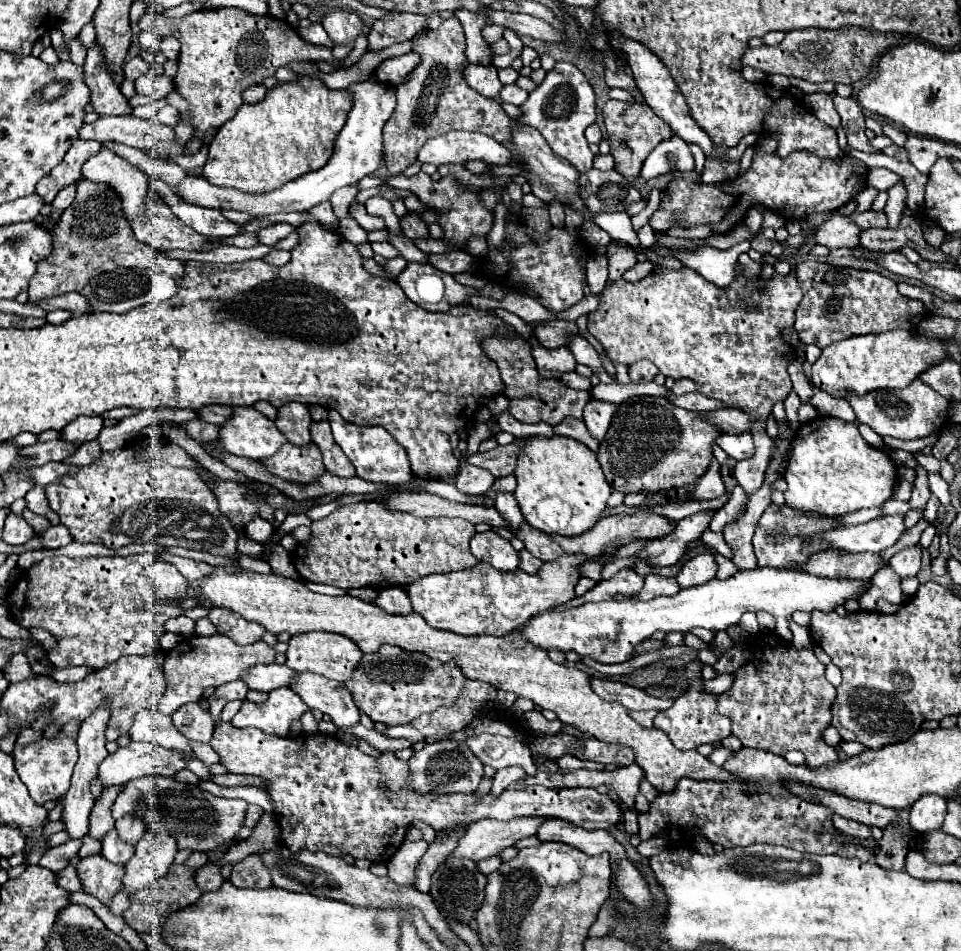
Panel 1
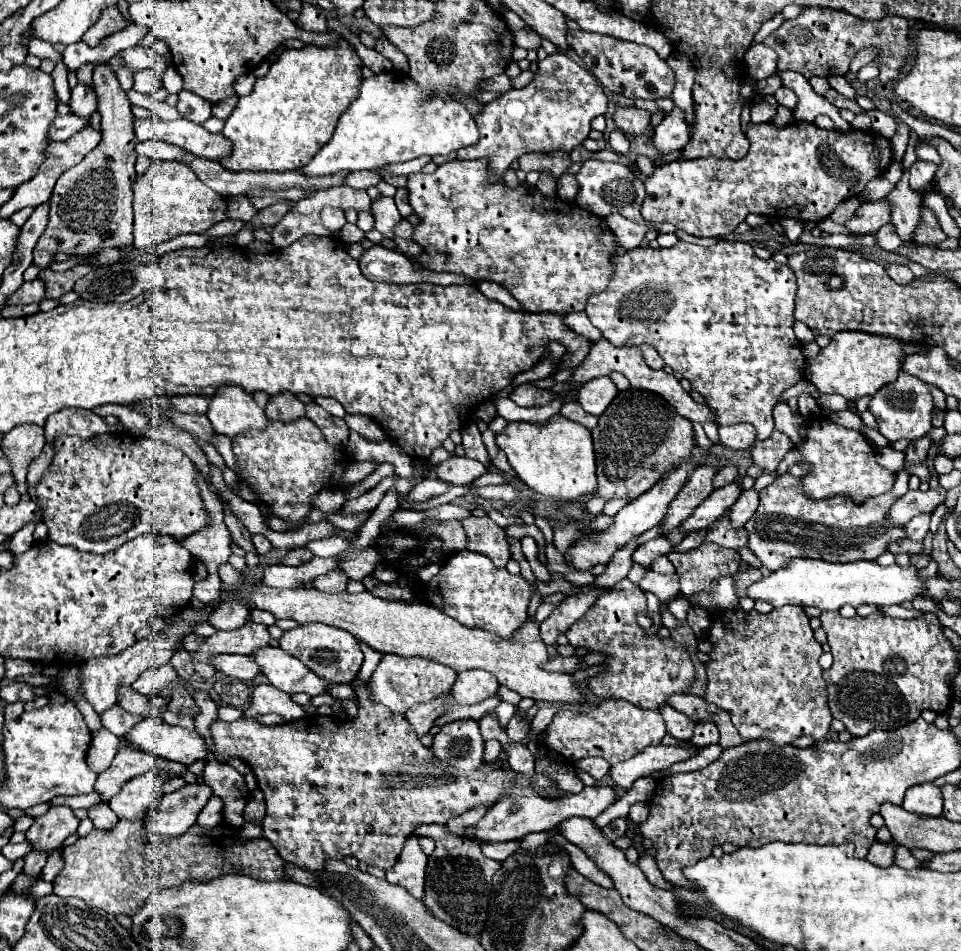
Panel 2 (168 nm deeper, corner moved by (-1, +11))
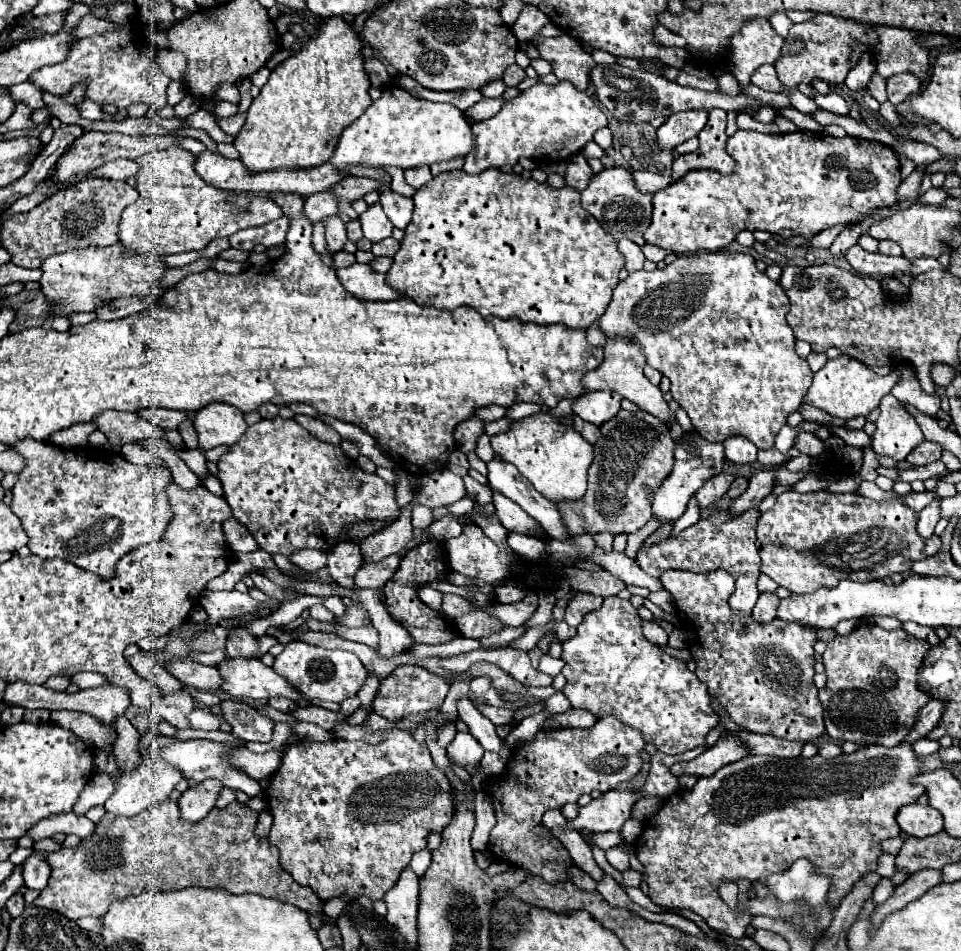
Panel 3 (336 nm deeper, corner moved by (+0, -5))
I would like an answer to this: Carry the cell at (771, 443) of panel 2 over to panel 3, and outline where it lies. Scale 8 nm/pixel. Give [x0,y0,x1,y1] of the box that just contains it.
[757,448,786,468]

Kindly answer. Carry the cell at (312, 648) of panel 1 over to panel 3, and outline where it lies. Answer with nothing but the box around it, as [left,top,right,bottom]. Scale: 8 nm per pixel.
[272,642,368,702]

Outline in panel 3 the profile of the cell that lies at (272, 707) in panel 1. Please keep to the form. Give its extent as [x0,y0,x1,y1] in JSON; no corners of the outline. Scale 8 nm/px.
[188,708,220,730]

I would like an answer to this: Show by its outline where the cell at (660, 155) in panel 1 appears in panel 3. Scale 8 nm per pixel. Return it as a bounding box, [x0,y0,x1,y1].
[658,110,708,150]

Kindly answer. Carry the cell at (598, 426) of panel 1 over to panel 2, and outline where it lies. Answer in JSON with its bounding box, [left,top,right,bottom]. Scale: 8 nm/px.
[579,378,617,416]

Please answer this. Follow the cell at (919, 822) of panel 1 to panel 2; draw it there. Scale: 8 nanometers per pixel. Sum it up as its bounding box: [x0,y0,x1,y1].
[901,784,943,816]

